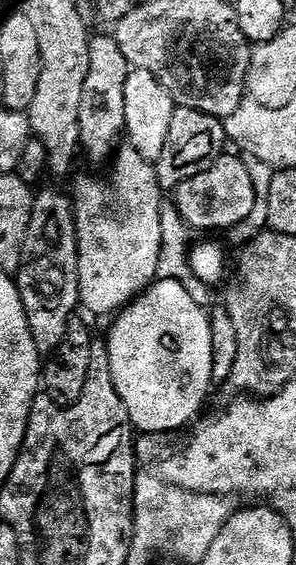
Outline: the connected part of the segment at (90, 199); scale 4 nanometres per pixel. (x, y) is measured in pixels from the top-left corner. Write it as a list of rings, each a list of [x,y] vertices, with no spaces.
[[[122,144],[113,155],[112,166],[113,164],[110,186],[98,178],[82,178],[72,189],[74,223],[78,233],[78,301],[83,311],[91,310],[94,314],[113,315],[129,307],[159,277],[158,262],[163,261],[161,206],[164,191],[158,182],[155,163],[144,160],[144,156],[136,152],[136,148]]]

